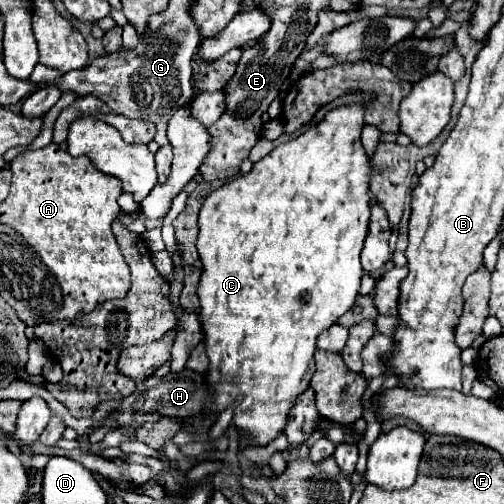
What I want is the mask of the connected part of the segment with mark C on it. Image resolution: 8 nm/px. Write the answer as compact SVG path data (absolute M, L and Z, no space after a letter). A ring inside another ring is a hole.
M350 105L334 109L326 115L326 119L314 127L310 127L306 133L302 133L298 139L292 139L288 143L278 145L270 155L254 163L252 171L248 175L238 175L220 189L212 191L200 209L200 235L198 235L198 253L202 261L202 277L198 285L198 299L200 299L200 323L204 331L204 343L206 343L206 355L208 355L208 375L206 383L212 389L212 397L206 399L204 411L208 413L220 413L230 403L238 403L234 407L232 423L236 429L252 439L252 445L266 447L270 441L274 441L280 433L284 433L288 415L294 407L294 401L300 393L308 389L310 377L314 373L314 351L316 351L316 339L318 335L334 325L338 317L342 317L356 301L360 279L364 275L360 265L360 249L364 243L364 237L368 235L368 217L370 217L370 193L368 183L372 177L372 163L366 151L360 145L360 131L364 127L364 105Z

